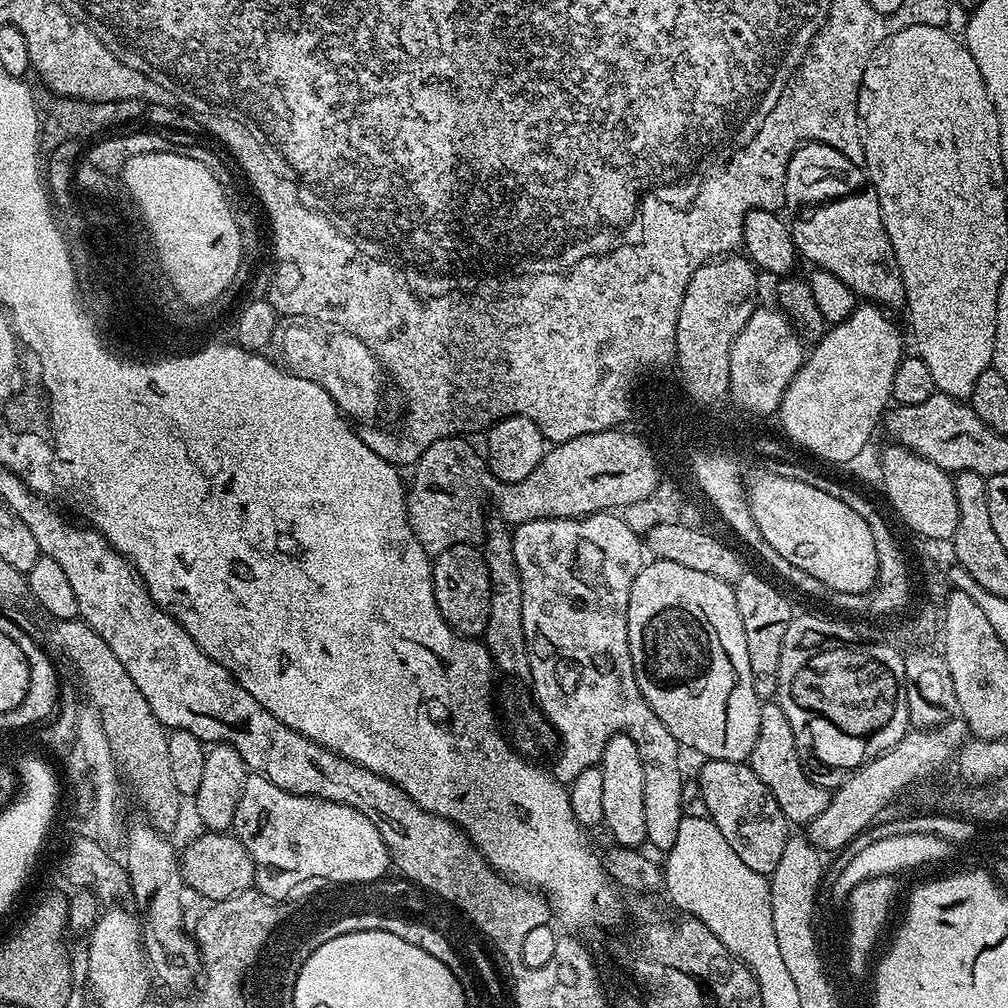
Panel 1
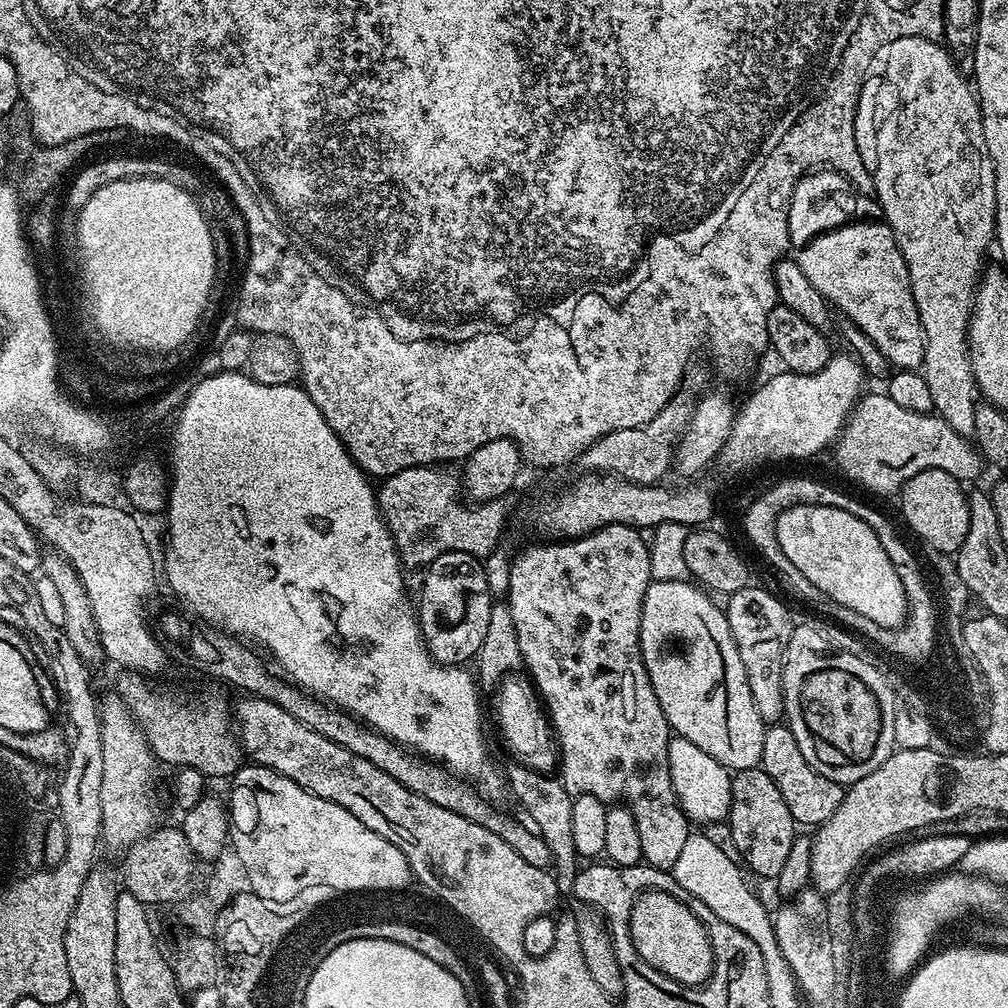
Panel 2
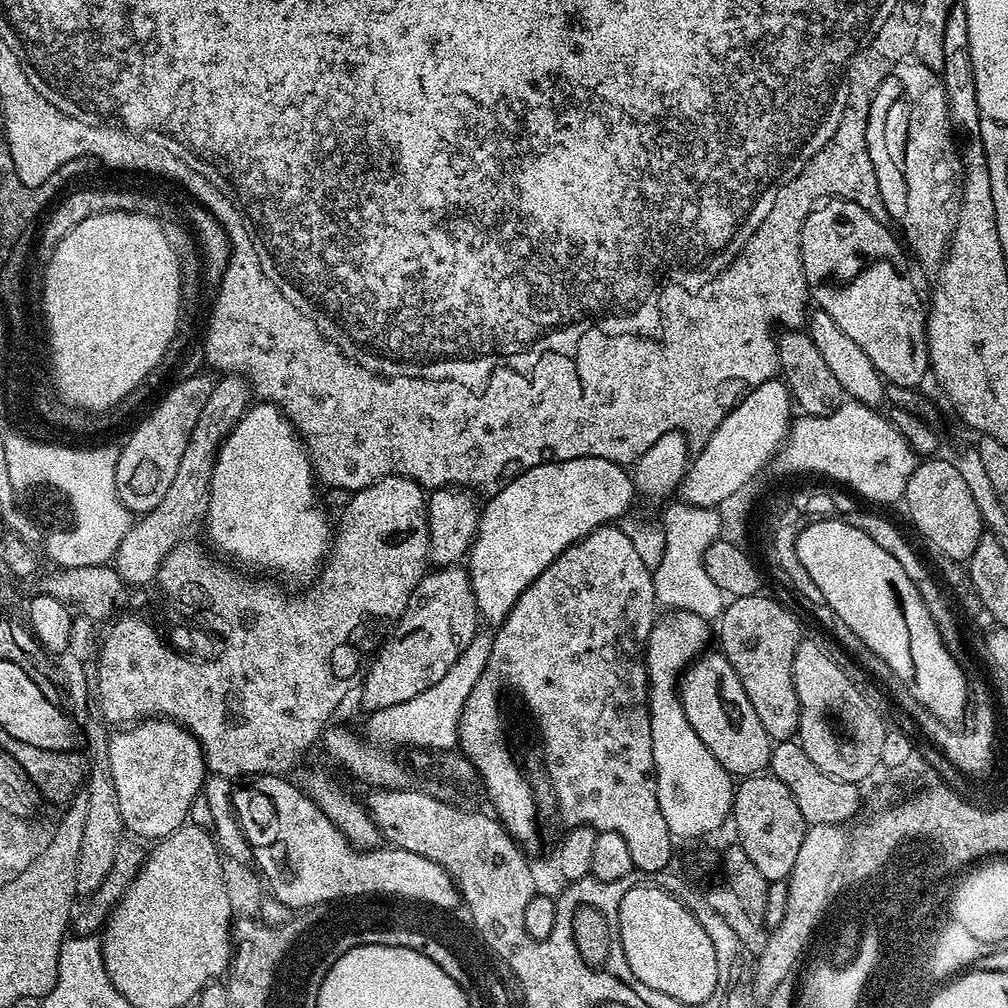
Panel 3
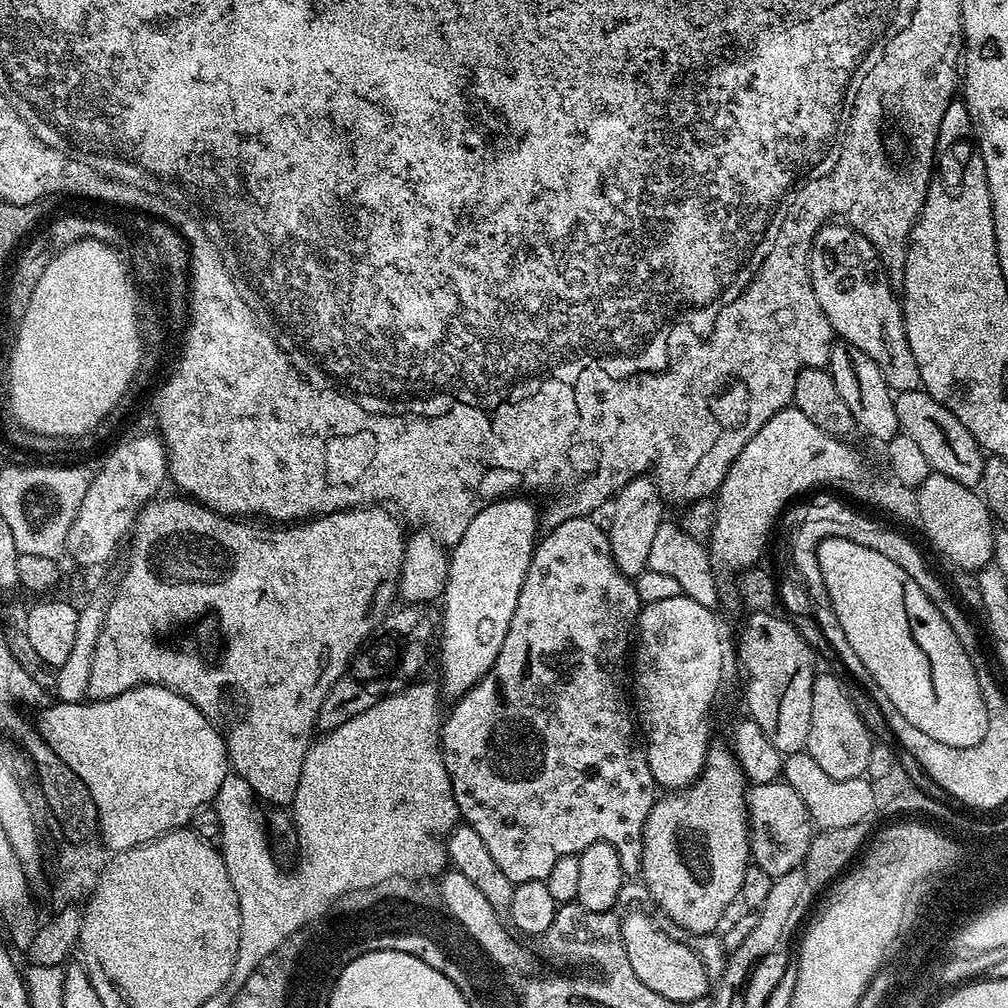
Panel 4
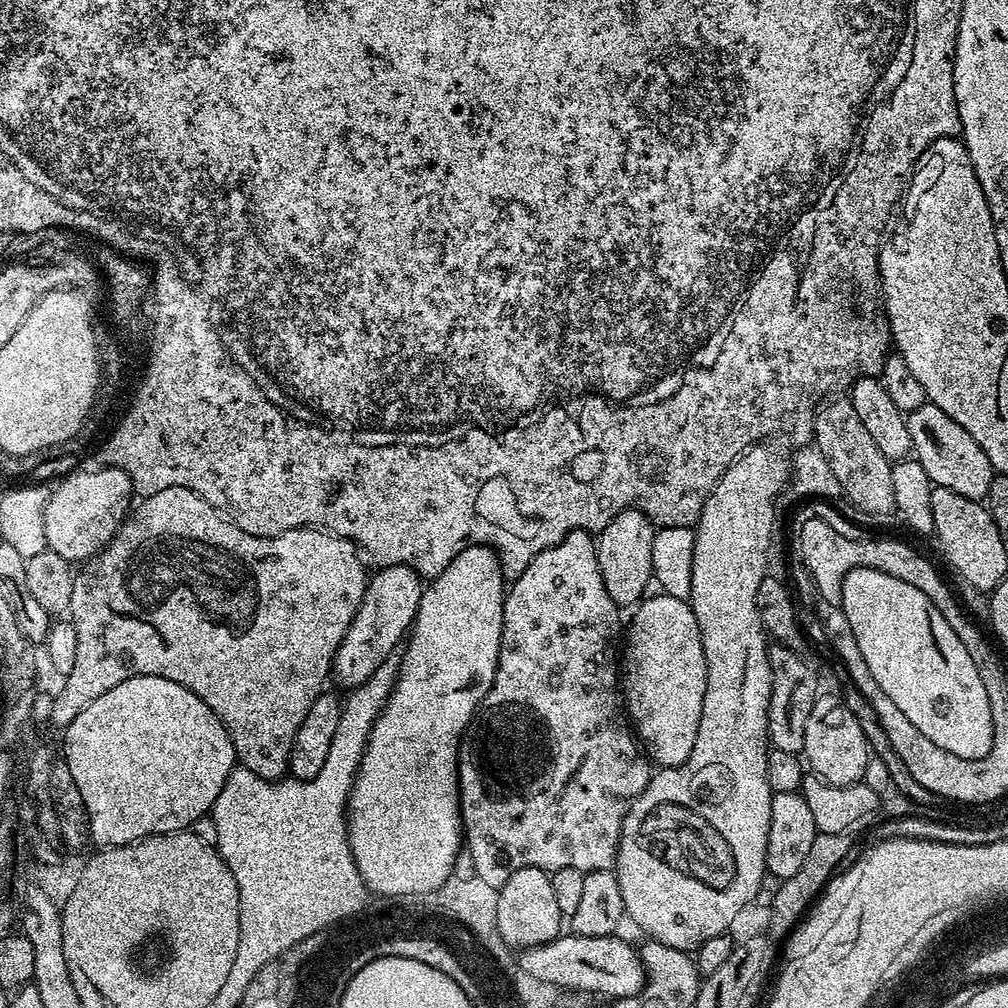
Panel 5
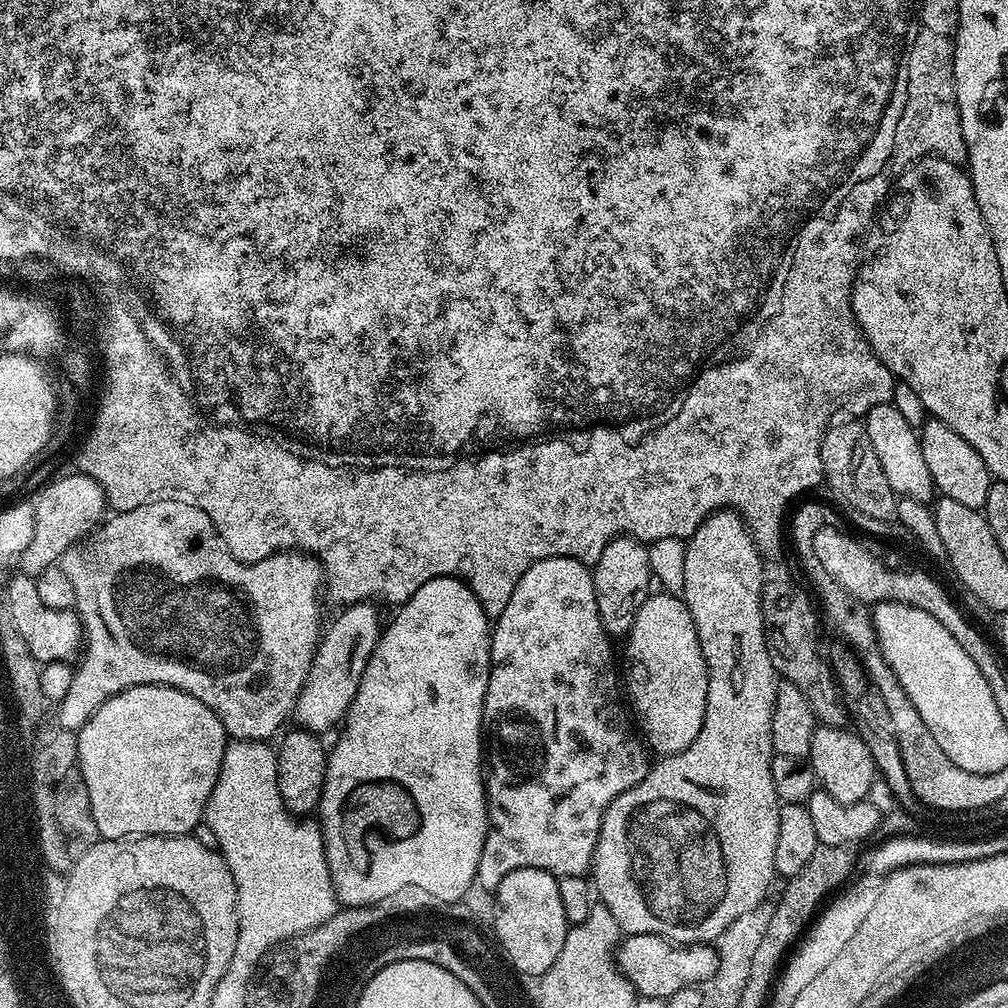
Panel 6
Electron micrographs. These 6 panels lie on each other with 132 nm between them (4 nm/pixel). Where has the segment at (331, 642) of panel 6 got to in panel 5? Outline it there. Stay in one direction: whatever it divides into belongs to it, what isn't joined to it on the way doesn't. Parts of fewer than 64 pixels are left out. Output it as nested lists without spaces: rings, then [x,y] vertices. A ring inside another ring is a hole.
[[[405,564],[371,573],[362,602],[354,614],[354,620],[350,622],[350,630],[346,630],[332,662],[331,675],[344,690],[358,688],[362,682],[366,682],[366,678],[370,678],[370,674],[374,674],[374,670],[386,662],[390,653],[401,647],[406,633],[416,623],[424,590],[420,575]]]

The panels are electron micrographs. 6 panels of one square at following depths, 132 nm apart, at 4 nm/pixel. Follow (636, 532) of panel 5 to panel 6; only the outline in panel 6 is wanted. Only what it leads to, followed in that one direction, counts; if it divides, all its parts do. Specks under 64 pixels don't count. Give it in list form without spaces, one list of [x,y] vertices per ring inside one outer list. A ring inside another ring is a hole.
[[[617,536],[608,543],[606,550],[602,550],[602,554],[591,569],[598,614],[609,637],[627,637],[634,626],[638,610],[648,601],[647,587],[652,575],[648,551],[641,541],[632,536]]]

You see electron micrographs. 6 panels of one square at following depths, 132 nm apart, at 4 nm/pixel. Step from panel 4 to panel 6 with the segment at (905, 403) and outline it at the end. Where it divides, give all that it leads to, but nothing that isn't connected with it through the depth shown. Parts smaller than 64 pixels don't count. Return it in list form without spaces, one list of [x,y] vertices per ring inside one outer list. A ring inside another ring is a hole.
[[[930,418],[918,429],[920,445],[922,446],[922,459],[930,469],[932,487],[940,496],[954,498],[957,502],[963,502],[965,506],[983,509],[988,501],[988,495],[994,483],[994,477],[988,471],[986,462],[982,462],[982,454],[958,434],[958,430],[950,430],[946,422]]]

